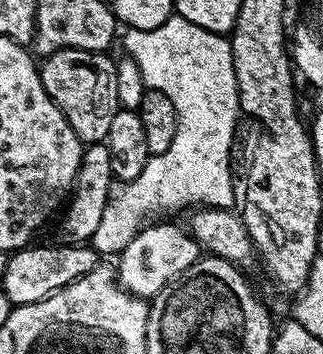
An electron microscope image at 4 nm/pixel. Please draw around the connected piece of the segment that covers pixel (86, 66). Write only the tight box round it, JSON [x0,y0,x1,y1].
[39,49,122,145]

